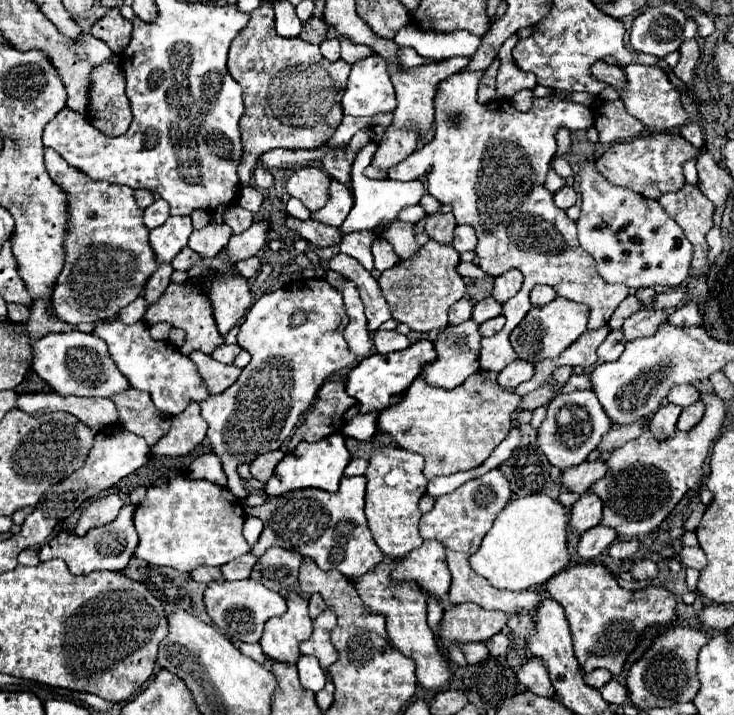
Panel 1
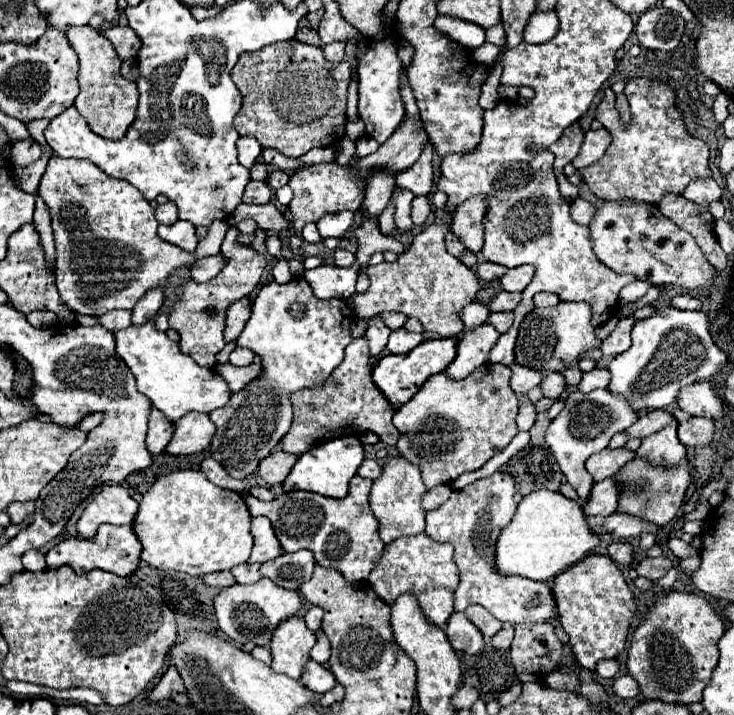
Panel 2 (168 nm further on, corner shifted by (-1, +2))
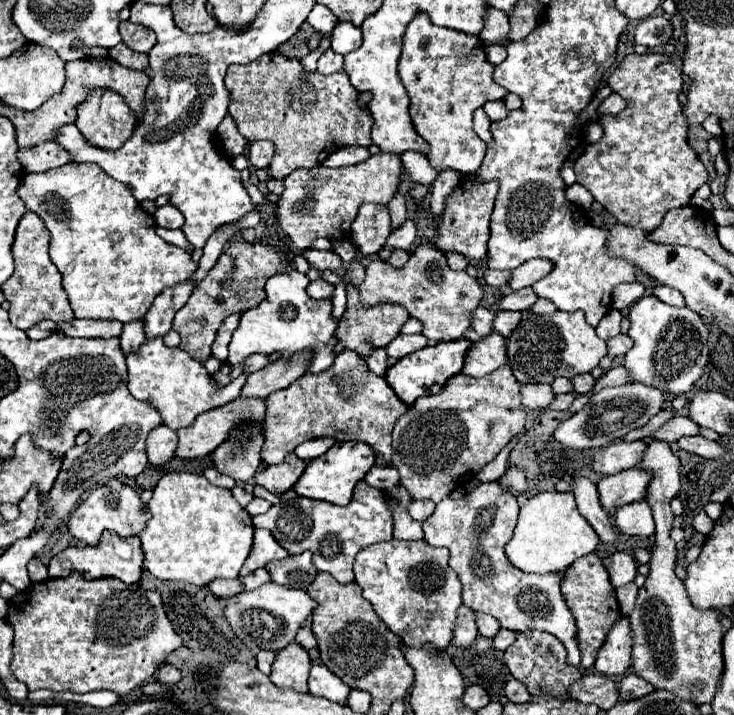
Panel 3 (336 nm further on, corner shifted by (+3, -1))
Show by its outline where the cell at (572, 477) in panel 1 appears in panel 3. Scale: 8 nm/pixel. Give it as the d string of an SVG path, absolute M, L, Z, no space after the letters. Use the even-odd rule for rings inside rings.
M617 441L603 449L595 451L593 469L601 475L619 473L625 469L639 467L643 451L647 449L645 441Z

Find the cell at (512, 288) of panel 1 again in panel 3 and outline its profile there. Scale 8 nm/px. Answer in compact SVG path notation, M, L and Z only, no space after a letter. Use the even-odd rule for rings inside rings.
M531 259L525 261L521 267L517 267L513 271L513 277L509 281L509 287L513 291L519 291L523 287L529 287L533 283L537 283L539 279L543 279L543 275L547 275L553 269L553 263L549 259Z

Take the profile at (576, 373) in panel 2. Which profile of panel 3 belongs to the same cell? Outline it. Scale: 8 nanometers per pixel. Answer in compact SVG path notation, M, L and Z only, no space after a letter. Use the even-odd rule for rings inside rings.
M585 373L585 375L577 375L573 377L573 385L575 385L575 393L583 395L583 393L591 393L593 385L595 385L595 377Z

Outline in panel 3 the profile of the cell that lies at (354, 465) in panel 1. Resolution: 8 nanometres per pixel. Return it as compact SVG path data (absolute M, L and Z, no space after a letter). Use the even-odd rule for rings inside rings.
M375 465L367 477L365 477L365 483L371 485L371 487L377 487L381 491L385 489L391 489L395 485L399 485L399 471L391 465Z

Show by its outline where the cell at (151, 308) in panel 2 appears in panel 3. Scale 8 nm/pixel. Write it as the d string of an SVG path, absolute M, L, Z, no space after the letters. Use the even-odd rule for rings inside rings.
M139 321L139 323L127 323L123 327L123 335L121 335L121 351L125 355L135 353L135 351L139 351L139 347L143 345L145 339L147 337L145 337L145 331L143 331L143 321Z

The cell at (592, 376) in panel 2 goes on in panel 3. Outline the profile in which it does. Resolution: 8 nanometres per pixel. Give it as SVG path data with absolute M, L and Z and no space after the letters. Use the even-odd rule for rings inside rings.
M617 365L617 367L613 367L613 369L609 369L601 379L597 379L597 383L595 383L595 393L597 391L601 391L603 387L611 387L611 385L623 385L623 383L629 383L631 379L629 379L629 373L627 373L627 369L623 367L623 365Z

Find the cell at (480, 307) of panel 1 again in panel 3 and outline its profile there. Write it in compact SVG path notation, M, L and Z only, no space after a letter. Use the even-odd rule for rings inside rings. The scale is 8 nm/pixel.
M527 287L527 289L519 289L503 297L499 307L505 311L525 311L525 309L531 309L537 299L539 299L537 293L531 287Z

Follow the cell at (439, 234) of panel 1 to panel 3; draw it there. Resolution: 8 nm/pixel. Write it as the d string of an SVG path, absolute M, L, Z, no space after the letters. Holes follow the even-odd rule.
M447 253L447 263L453 271L465 271L469 265L469 259L459 255L459 253Z

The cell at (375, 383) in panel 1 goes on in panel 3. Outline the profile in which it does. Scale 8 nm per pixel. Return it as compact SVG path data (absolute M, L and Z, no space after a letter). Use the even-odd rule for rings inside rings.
M457 339L457 341L447 341L447 343L425 347L421 351L415 351L411 355L407 355L405 359L397 361L393 367L389 367L385 379L387 379L387 383L393 387L393 391L397 393L397 397L403 403L413 405L415 399L419 399L423 395L439 393L445 387L447 379L461 373L463 365L465 365L465 355L471 349L471 345L473 343L467 341L467 339ZM433 385L441 385L441 387L433 387Z

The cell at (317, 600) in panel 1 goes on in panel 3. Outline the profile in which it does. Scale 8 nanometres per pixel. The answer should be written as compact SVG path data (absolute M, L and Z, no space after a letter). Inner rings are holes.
M303 627L303 629L299 631L299 635L295 637L295 643L297 643L297 645L301 645L305 651L311 651L311 649L315 649L315 647L317 647L315 635L313 635L313 631L311 631L309 627Z

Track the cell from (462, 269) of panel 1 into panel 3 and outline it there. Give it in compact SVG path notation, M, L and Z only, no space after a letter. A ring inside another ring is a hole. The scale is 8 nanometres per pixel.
M485 271L485 283L491 287L501 287L511 279L511 271Z

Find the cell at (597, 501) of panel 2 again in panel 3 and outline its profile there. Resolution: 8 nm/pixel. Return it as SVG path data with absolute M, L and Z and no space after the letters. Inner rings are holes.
M637 467L603 477L597 483L603 507L607 511L611 511L621 505L643 499L647 495L647 485L649 485L651 477L653 477L651 471L643 471Z

